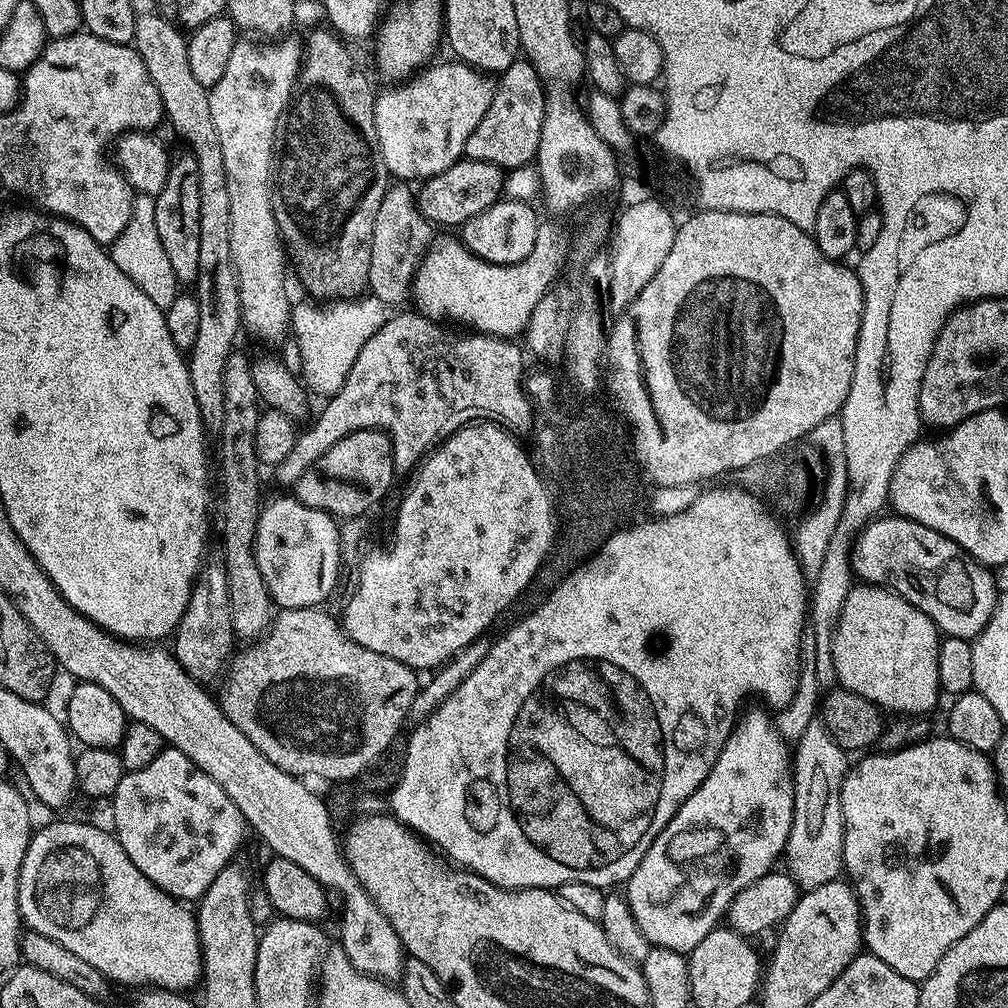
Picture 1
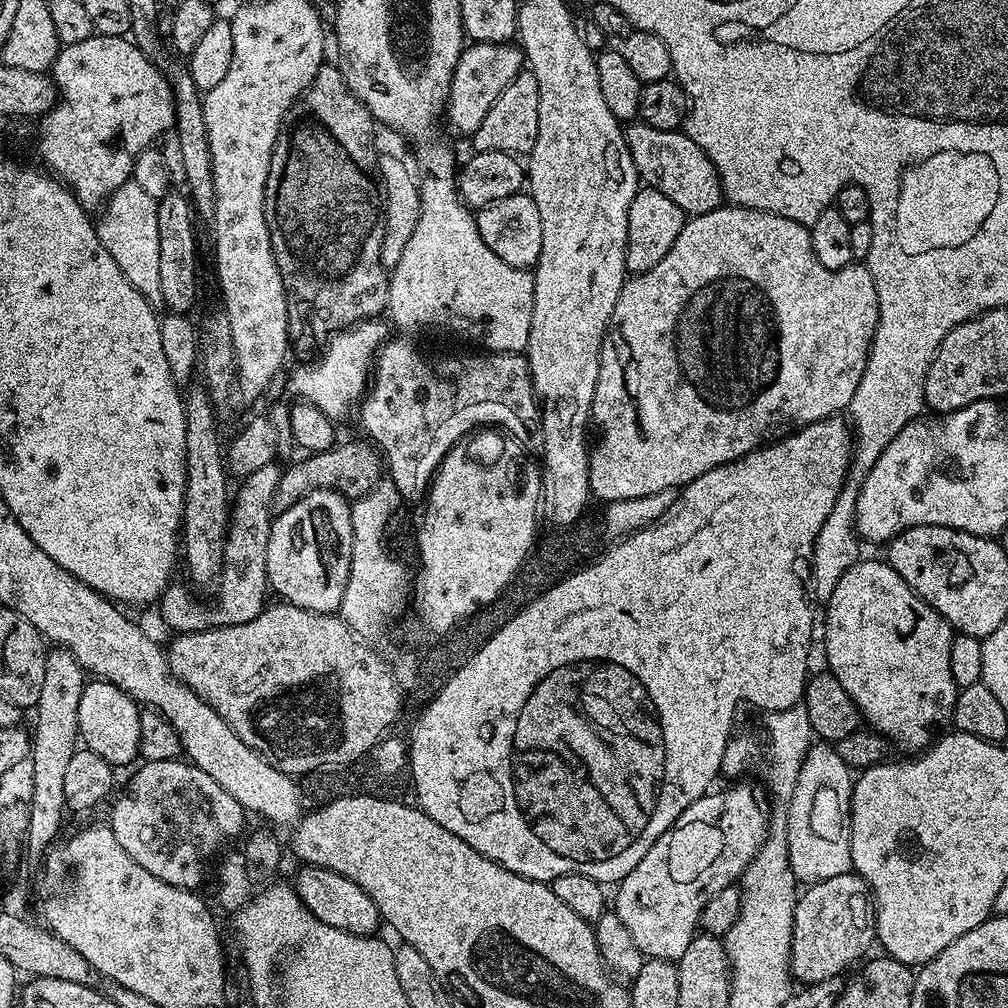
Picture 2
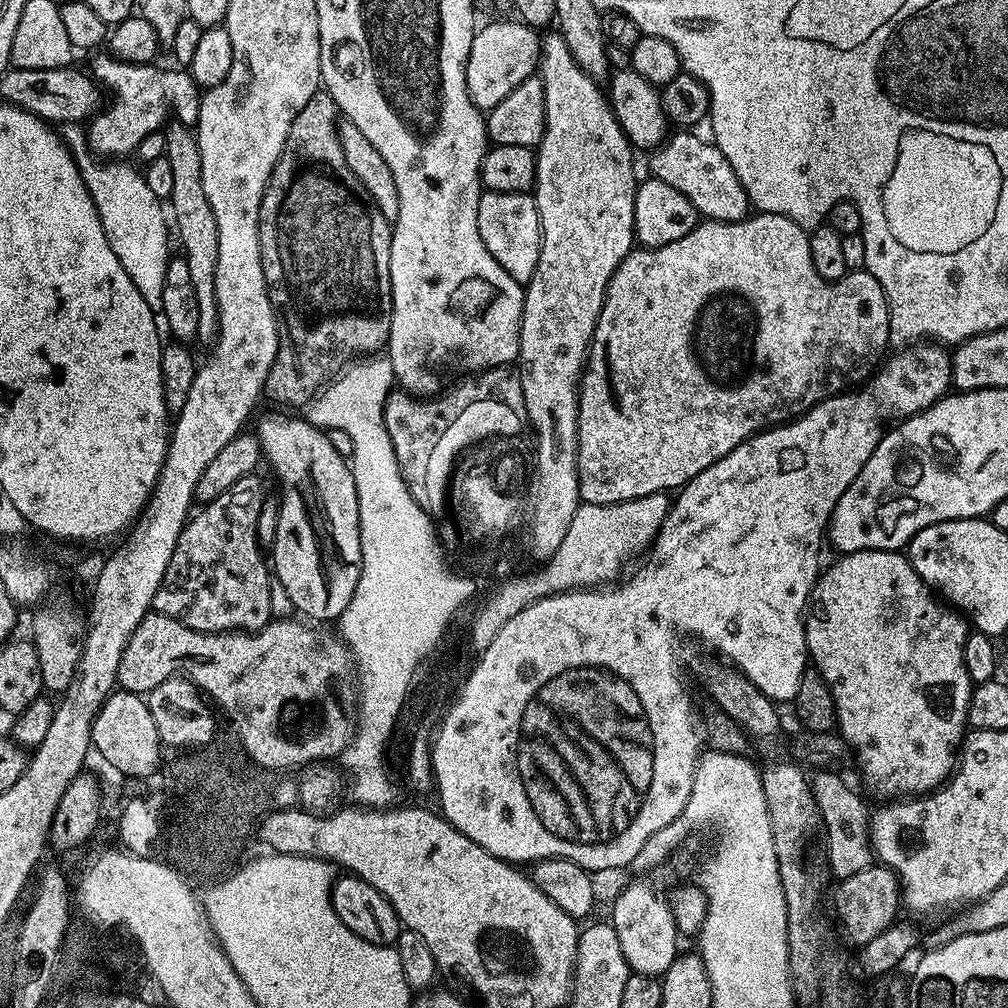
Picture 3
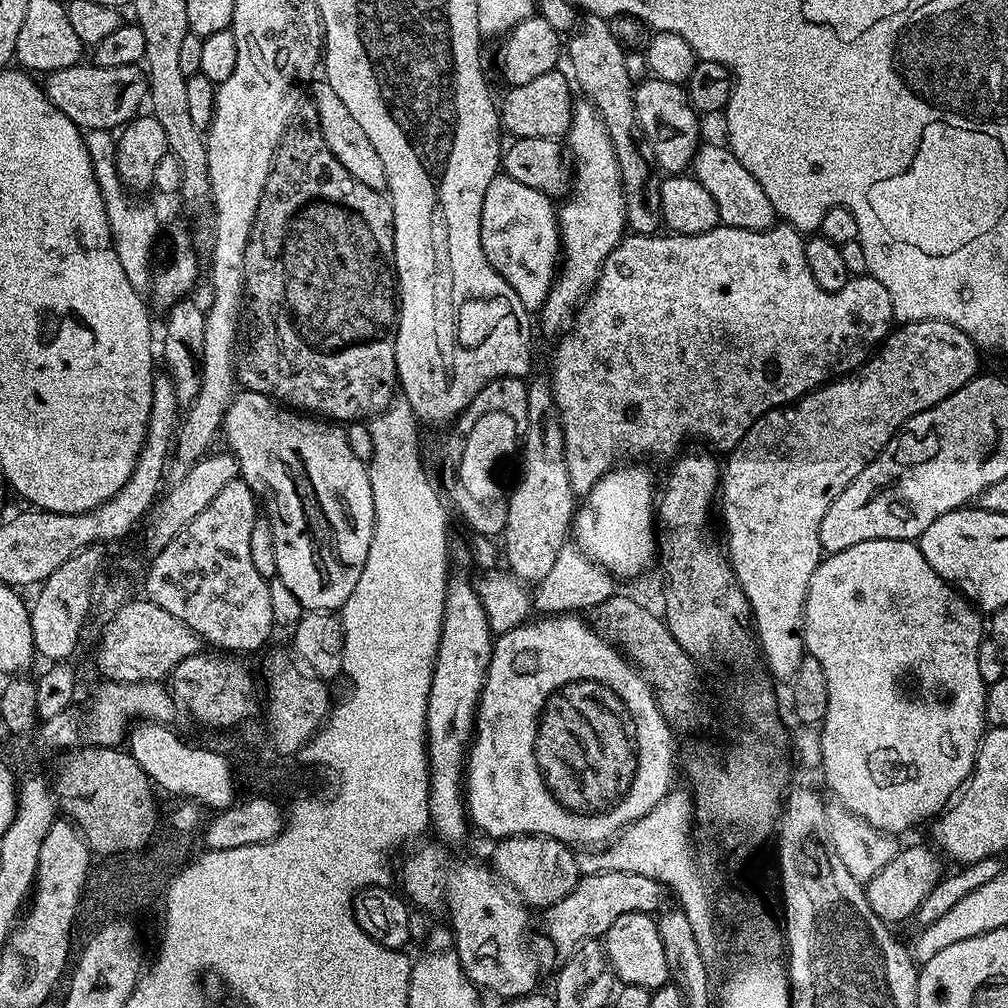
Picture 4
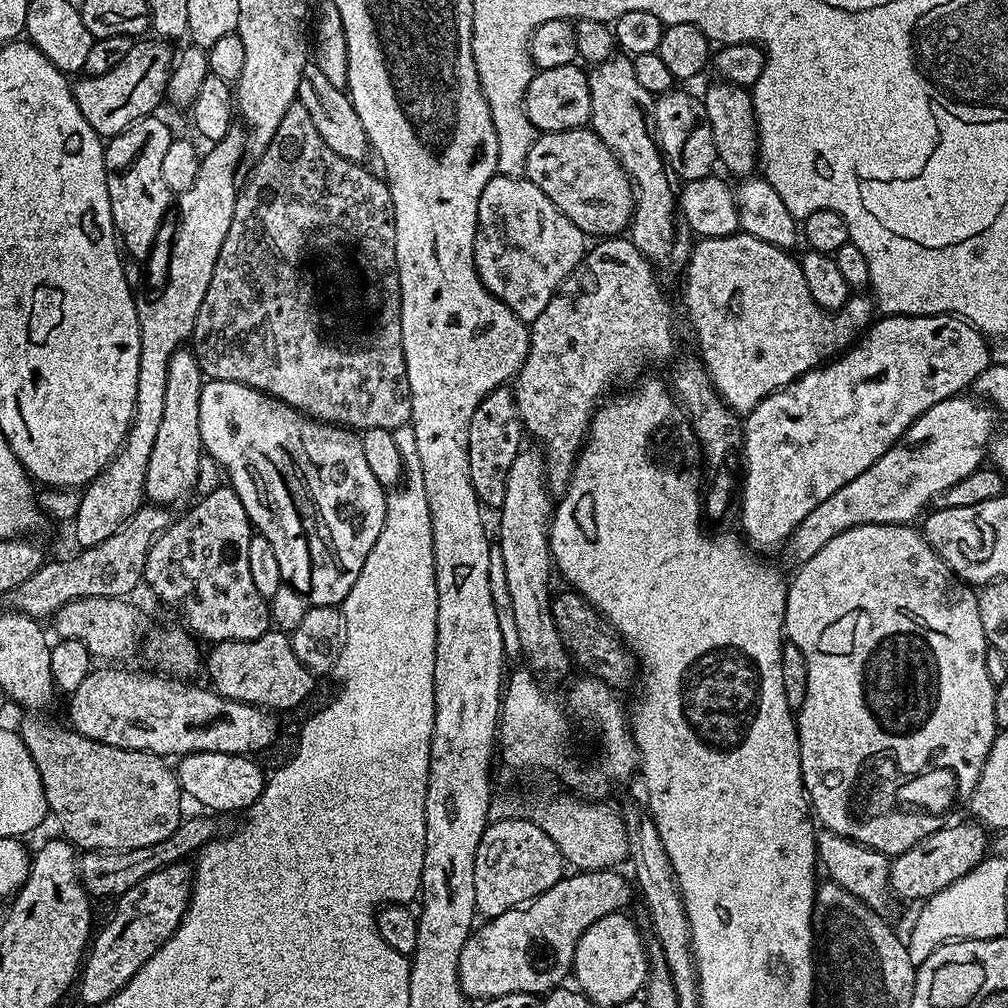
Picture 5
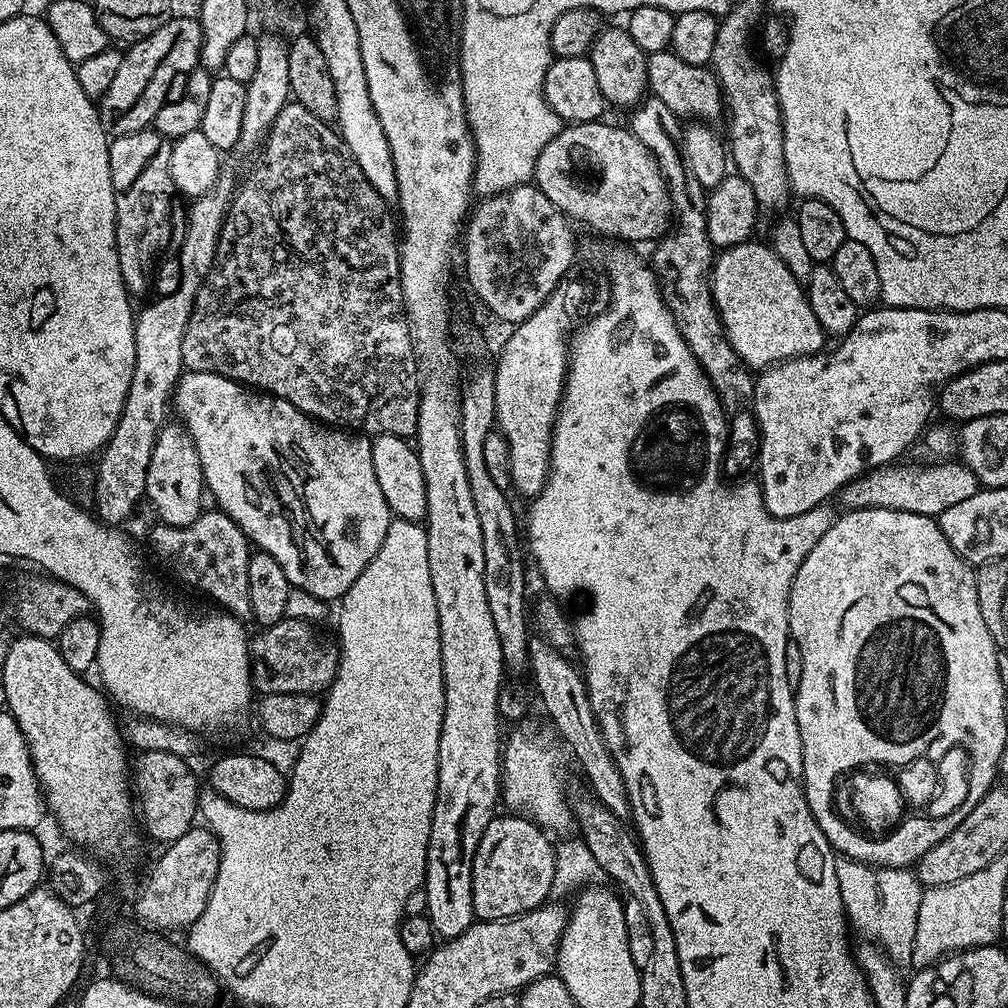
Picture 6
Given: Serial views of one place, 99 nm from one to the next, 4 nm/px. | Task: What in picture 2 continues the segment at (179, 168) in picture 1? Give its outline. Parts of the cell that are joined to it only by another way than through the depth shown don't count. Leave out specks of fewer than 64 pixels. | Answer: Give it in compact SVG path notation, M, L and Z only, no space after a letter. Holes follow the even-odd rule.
M169 191L158 202L158 275L168 312L191 313L196 304L196 226L192 201L183 191Z

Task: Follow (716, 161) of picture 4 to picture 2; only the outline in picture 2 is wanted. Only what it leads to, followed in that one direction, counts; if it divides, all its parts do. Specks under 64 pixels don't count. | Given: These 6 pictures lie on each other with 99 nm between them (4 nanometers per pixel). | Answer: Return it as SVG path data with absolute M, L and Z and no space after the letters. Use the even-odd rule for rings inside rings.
M632 122L624 128L634 166L647 187L658 190L675 202L689 217L701 216L725 203L724 187L710 158L688 137L687 132L663 132L643 122Z

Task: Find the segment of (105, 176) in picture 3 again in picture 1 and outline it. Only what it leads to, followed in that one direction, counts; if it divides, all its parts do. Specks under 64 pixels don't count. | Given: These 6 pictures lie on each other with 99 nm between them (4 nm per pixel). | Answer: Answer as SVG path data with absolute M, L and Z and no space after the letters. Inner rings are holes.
M137 195L133 199L130 222L111 244L110 255L114 266L118 266L118 270L122 270L122 274L126 274L126 278L130 278L130 282L134 282L134 286L138 286L138 290L142 290L142 294L146 294L146 298L154 302L154 306L165 309L178 295L178 281L158 238L158 225L154 222L155 205L155 196Z

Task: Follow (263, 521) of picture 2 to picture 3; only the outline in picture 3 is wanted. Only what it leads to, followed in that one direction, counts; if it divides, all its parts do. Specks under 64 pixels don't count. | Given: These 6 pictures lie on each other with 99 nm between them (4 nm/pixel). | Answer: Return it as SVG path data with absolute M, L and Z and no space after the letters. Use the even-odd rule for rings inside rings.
M257 475L247 476L240 478L238 482L234 482L230 489L226 490L216 500L205 505L198 513L189 519L187 524L184 525L182 534L179 535L178 542L175 544L175 550L170 556L170 563L166 568L166 573L163 574L162 583L158 588L158 593L154 594L154 602L152 603L153 611L160 612L163 616L172 617L175 620L182 621L184 625L190 626L191 629L196 629L199 632L256 632L262 629L272 619L272 607L270 606L270 588L269 582L272 579L270 568L267 559L261 554L260 545L257 542L257 522L258 515L261 509L261 504L266 499L266 492L262 490L262 484L257 479Z

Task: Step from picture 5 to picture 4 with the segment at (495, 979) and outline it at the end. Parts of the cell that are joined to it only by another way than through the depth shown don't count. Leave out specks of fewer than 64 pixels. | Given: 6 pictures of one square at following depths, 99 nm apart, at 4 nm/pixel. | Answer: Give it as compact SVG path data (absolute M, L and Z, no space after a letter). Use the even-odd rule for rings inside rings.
M594 872L581 875L580 881L562 898L562 902L554 902L543 909L544 932L550 943L556 947L560 958L567 958L588 940L596 940L622 918L622 914L635 912L657 913L664 900L666 889L654 878L646 878L646 874L626 874L625 872Z

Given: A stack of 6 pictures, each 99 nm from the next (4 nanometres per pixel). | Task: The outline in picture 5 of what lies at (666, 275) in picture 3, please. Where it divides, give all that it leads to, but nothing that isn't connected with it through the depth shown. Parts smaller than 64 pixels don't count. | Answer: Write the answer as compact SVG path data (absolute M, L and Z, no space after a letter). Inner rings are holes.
M738 231L733 236L701 239L693 247L692 259L683 273L684 308L696 331L699 359L720 397L737 414L752 412L762 398L847 352L873 323L874 300L868 294L849 295L839 312L828 312L818 306L810 295L810 286L806 286L806 274L802 274L799 259L792 255L791 251L762 242L762 238ZM604 238L593 244L596 245L585 251L560 291L550 298L546 310L531 321L528 353L524 365L514 377L520 423L525 433L541 444L546 483L552 494L562 494L567 490L572 472L576 469L576 457L580 455L590 431L592 413L602 397L608 394L603 392L610 391L612 384L619 380L639 377L639 372L655 356L664 360L672 352L672 308L660 289L661 281L652 263L628 238Z

